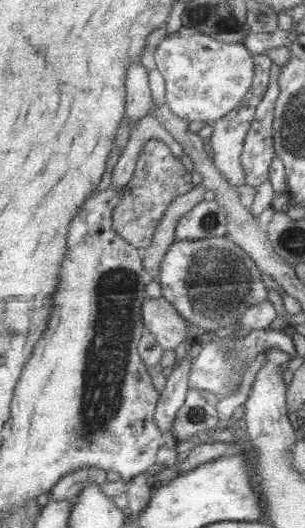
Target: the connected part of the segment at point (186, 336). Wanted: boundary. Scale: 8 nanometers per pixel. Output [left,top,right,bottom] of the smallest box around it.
[144,298,196,351]

